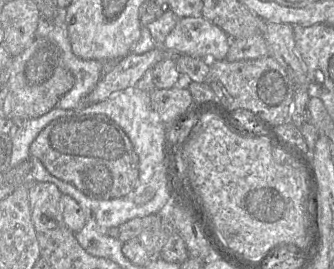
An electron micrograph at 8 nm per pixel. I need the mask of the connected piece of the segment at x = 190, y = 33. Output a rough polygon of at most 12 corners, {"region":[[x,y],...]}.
{"region":[[202,16],[178,19],[161,47],[224,60],[231,40]]}

